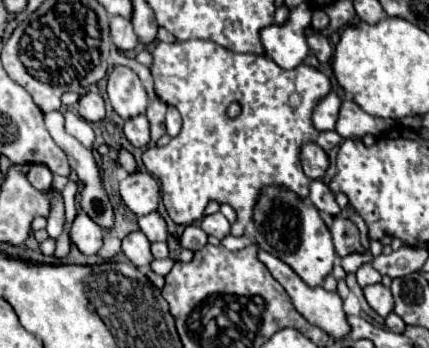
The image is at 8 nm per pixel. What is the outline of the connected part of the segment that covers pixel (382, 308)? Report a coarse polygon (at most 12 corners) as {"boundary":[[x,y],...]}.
{"boundary":[[374,283],[362,289],[368,305],[386,317],[394,299],[388,287]]}

